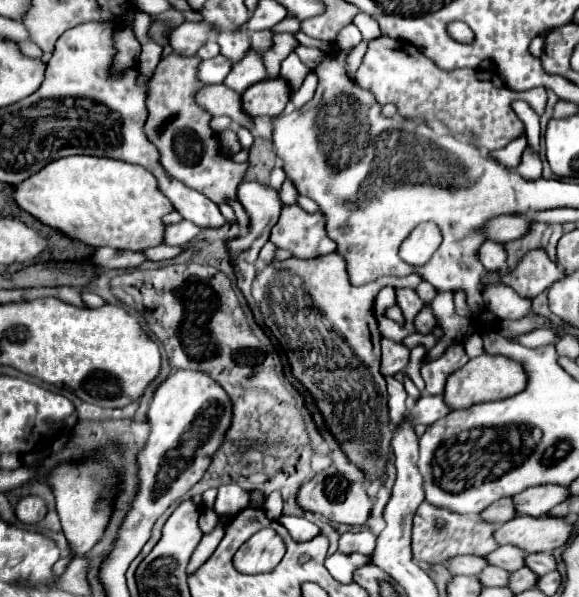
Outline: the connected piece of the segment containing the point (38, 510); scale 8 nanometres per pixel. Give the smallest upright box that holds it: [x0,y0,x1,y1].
[16,496,46,524]

